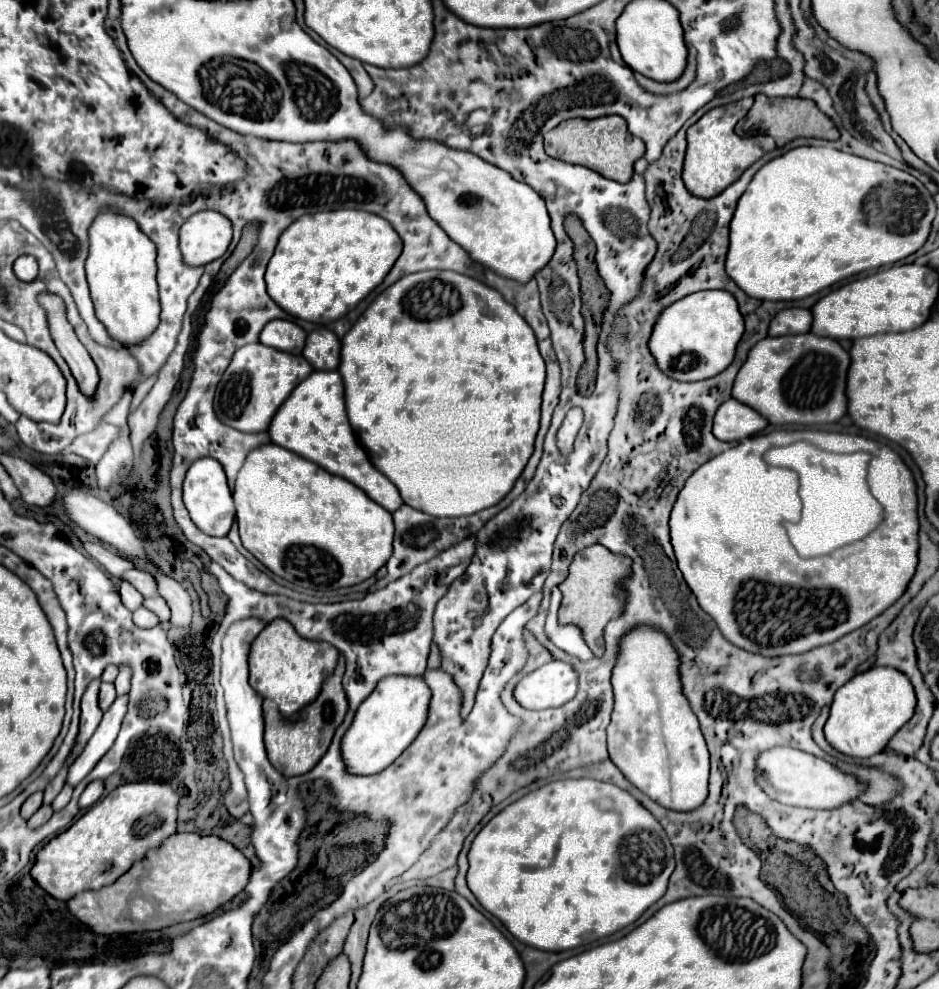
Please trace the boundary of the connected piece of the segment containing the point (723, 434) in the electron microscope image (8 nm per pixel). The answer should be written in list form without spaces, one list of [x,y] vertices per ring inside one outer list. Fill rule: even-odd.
[[[735,398],[723,402],[713,420],[713,434],[723,442],[733,442],[741,438],[755,436],[769,422],[753,408],[741,404]]]

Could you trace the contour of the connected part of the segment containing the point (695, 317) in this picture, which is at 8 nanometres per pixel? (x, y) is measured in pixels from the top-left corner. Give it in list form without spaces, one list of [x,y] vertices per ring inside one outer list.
[[[703,290],[677,300],[661,312],[649,348],[667,376],[681,382],[695,382],[717,376],[733,362],[743,330],[745,322],[735,296],[725,290]]]

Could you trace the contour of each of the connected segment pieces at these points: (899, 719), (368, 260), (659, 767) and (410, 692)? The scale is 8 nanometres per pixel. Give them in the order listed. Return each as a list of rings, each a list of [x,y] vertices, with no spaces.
[[[873,666],[861,674],[855,674],[835,692],[831,716],[825,724],[825,738],[835,750],[843,754],[869,758],[877,752],[883,752],[891,736],[913,718],[915,706],[915,688],[901,670],[891,666]]]
[[[329,210],[295,220],[279,238],[265,272],[269,296],[291,316],[315,324],[343,318],[389,274],[401,254],[399,234],[377,214]]]
[[[649,626],[623,636],[611,684],[615,692],[615,708],[607,728],[611,762],[633,786],[663,808],[697,810],[709,794],[709,752],[697,716],[681,694],[679,660],[669,638]]]
[[[387,676],[359,706],[355,720],[343,736],[341,750],[345,766],[351,774],[377,774],[393,764],[401,752],[423,730],[429,714],[431,688],[425,678],[411,676]]]

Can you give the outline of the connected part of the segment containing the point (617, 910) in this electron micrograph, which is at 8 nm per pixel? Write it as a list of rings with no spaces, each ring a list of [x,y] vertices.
[[[579,778],[549,782],[501,810],[473,840],[467,884],[481,906],[497,916],[519,942],[561,952],[633,924],[665,894],[673,870],[673,846],[645,806],[613,784]]]

